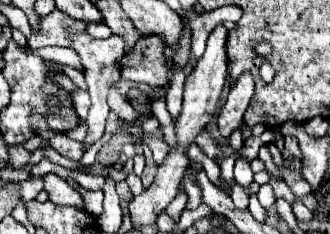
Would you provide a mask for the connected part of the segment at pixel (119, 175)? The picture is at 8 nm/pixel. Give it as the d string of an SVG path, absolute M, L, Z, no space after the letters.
M133 158L127 160L127 167L123 170L114 170L114 168L104 168L104 166L92 166L92 168L86 168L86 172L92 172L92 174L100 174L100 176L110 176L114 178L115 182L125 181L126 174L128 175L133 171Z

